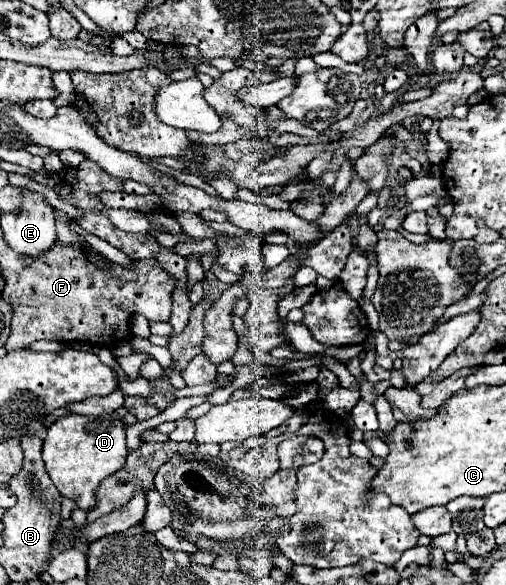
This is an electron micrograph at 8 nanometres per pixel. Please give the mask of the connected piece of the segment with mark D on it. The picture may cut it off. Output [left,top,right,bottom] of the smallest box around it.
[43,414,127,510]

